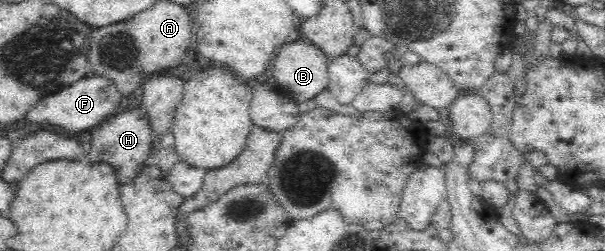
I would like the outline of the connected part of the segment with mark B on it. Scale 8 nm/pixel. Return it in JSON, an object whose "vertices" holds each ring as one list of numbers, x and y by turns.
{"vertices":[[301,39,285,43,278,50,273,63,274,85,285,96,291,96,298,104,307,101,328,88,328,58,315,43]]}

